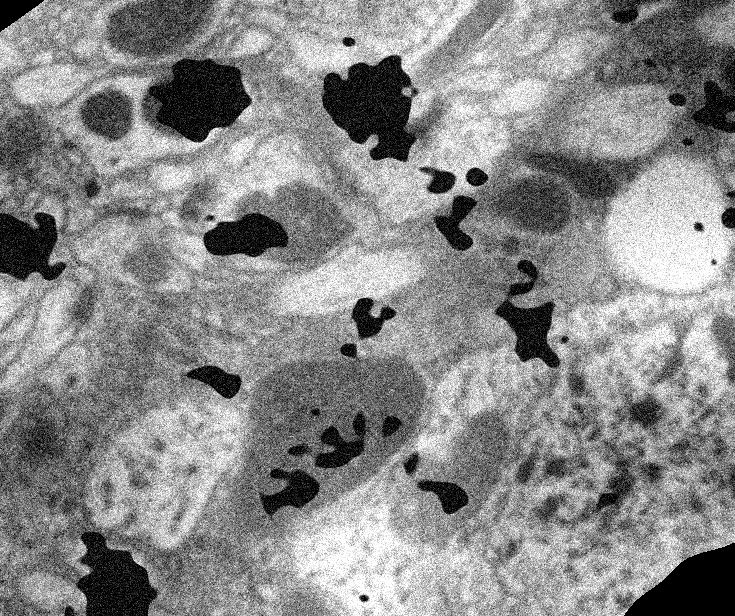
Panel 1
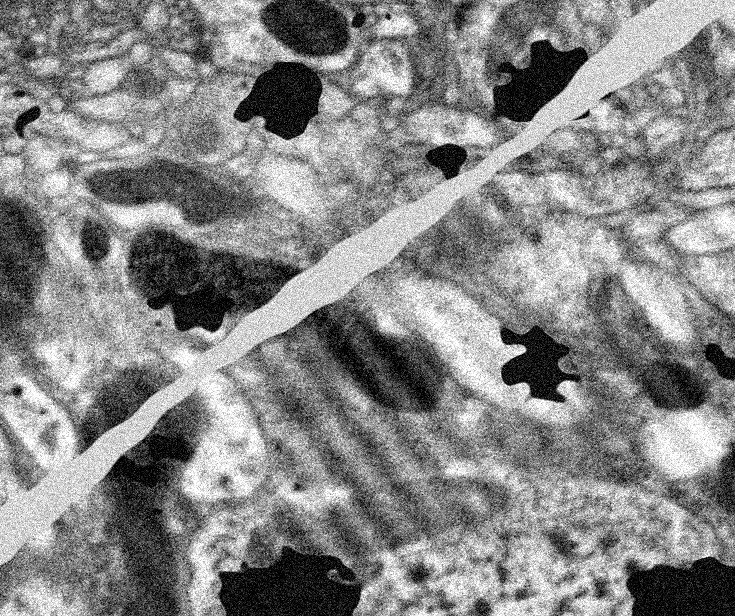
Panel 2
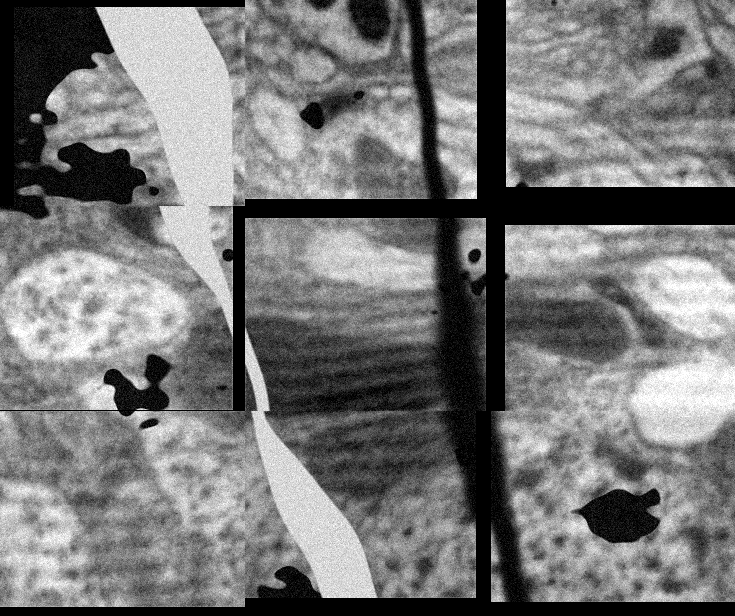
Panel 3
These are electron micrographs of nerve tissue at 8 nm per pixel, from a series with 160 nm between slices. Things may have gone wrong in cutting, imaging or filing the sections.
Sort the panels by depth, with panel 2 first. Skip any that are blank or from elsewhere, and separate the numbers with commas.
2, 1, 3

